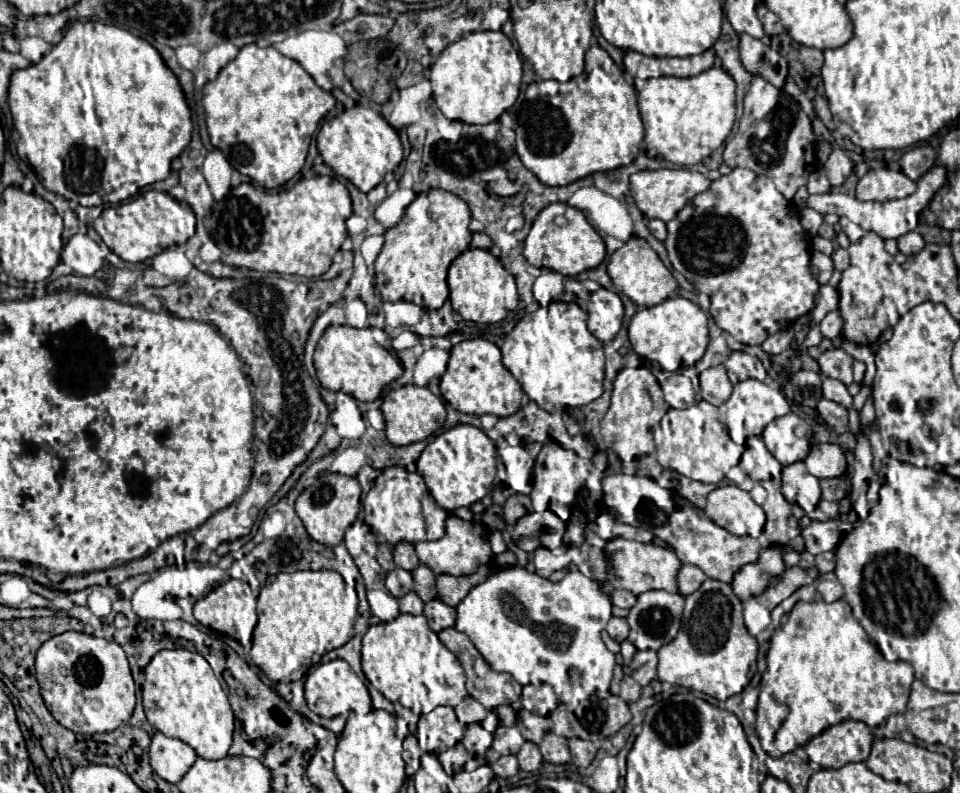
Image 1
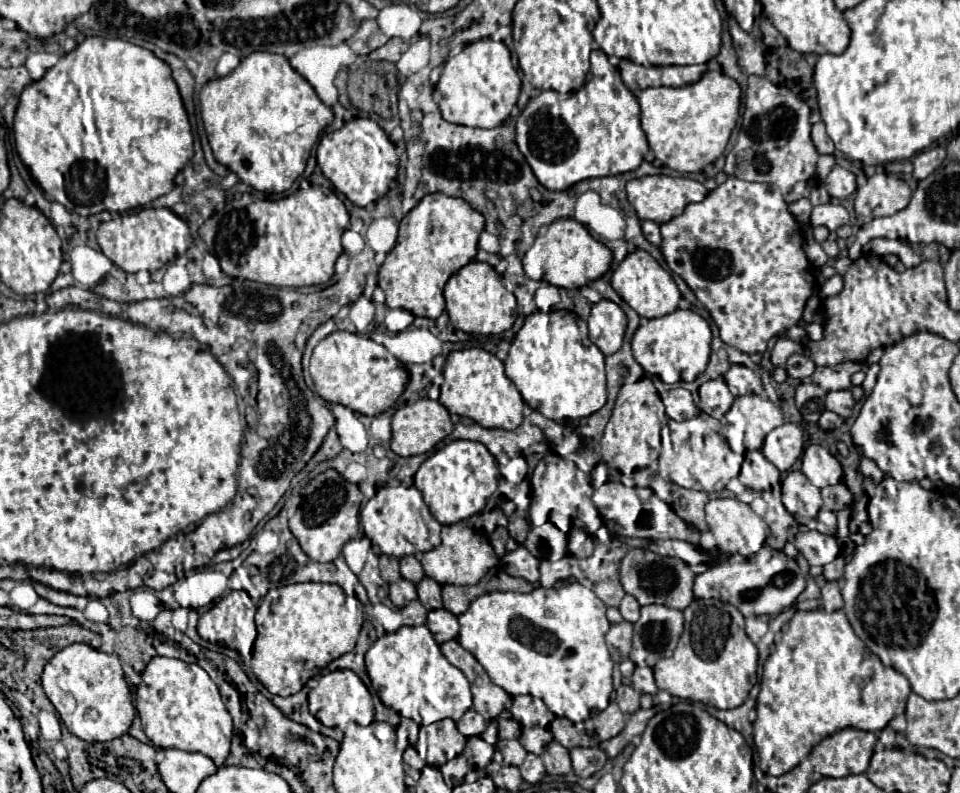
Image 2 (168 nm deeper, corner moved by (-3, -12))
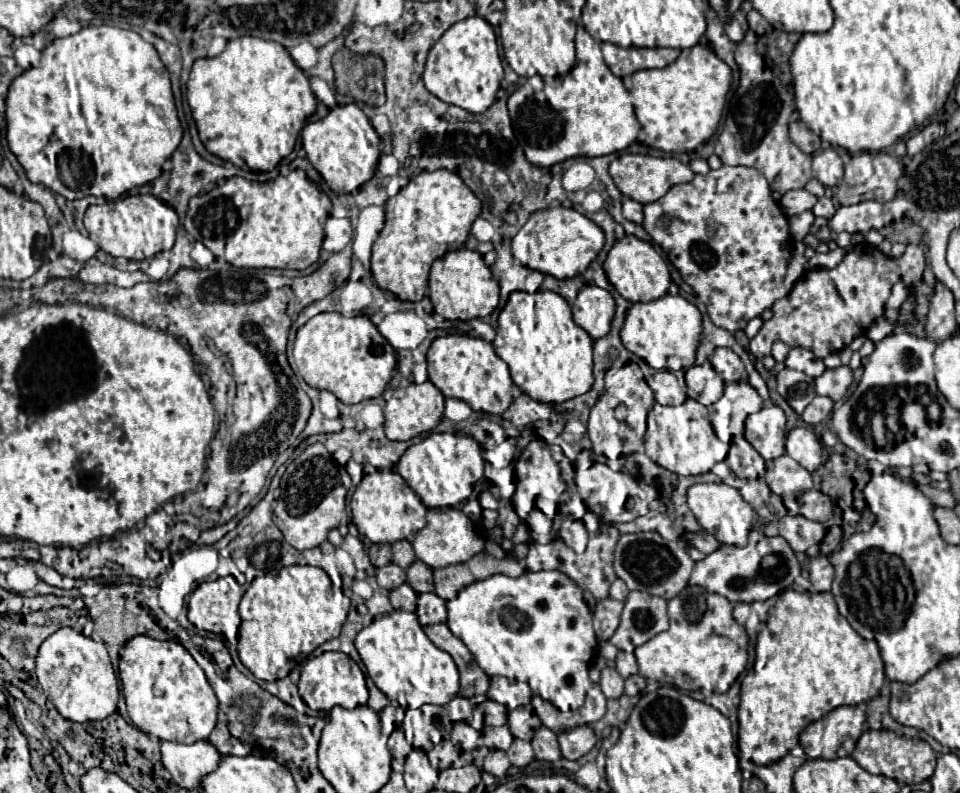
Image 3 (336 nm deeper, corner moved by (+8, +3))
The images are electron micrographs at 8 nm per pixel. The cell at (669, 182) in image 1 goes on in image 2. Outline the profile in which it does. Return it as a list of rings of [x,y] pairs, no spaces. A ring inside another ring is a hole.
[[[645,176],[645,178],[635,178],[627,182],[627,196],[629,202],[633,204],[637,216],[641,220],[651,220],[655,224],[665,224],[671,218],[679,216],[689,204],[701,202],[707,196],[707,188],[689,178],[671,178],[671,176]]]

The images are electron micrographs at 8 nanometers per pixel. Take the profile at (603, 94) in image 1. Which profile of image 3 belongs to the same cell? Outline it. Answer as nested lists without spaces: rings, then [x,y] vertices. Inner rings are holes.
[[[578,25],[576,29],[576,65],[568,73],[570,79],[560,79],[560,85],[546,89],[546,83],[540,75],[530,77],[508,97],[508,111],[512,117],[514,135],[520,147],[526,153],[526,159],[538,167],[550,167],[570,157],[600,157],[616,151],[624,151],[640,133],[640,123],[634,115],[630,91],[624,87],[622,79],[616,77],[604,63],[600,43],[590,37],[590,33]]]

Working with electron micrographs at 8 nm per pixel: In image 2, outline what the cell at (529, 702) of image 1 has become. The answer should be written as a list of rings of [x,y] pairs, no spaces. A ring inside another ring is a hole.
[[[515,696],[513,698],[513,718],[523,726],[549,726],[555,716],[551,710],[543,704],[543,700],[533,696]]]

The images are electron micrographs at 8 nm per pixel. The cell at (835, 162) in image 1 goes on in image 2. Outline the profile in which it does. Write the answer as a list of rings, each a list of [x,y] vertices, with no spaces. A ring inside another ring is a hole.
[[[833,166],[833,170],[829,172],[827,180],[825,180],[825,186],[827,186],[827,192],[833,196],[833,198],[847,198],[849,194],[855,192],[855,174],[841,168],[841,166]]]

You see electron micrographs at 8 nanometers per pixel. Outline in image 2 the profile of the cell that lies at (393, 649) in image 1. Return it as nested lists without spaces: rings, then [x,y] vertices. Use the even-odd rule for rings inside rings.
[[[401,626],[397,632],[385,634],[367,650],[365,664],[367,674],[371,678],[371,686],[381,698],[381,702],[405,718],[413,718],[413,710],[417,710],[421,716],[421,724],[433,724],[445,718],[459,720],[471,708],[471,690],[467,678],[459,668],[447,662],[427,626]]]

